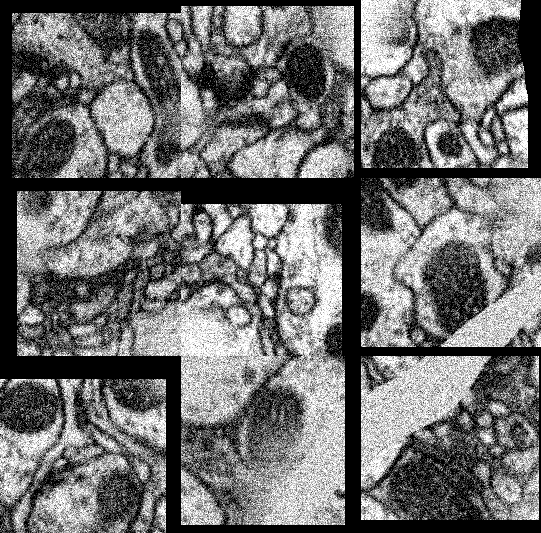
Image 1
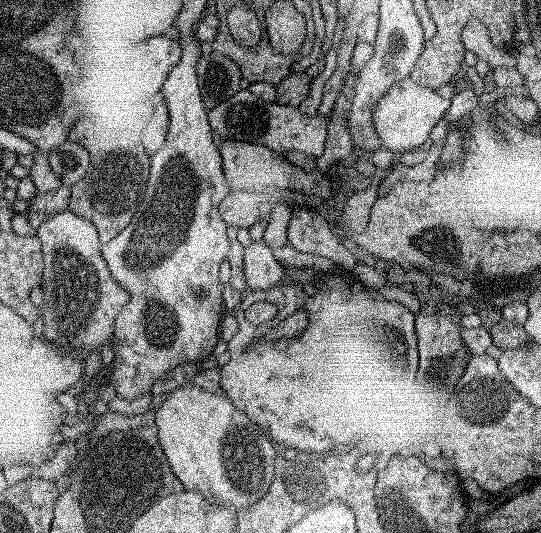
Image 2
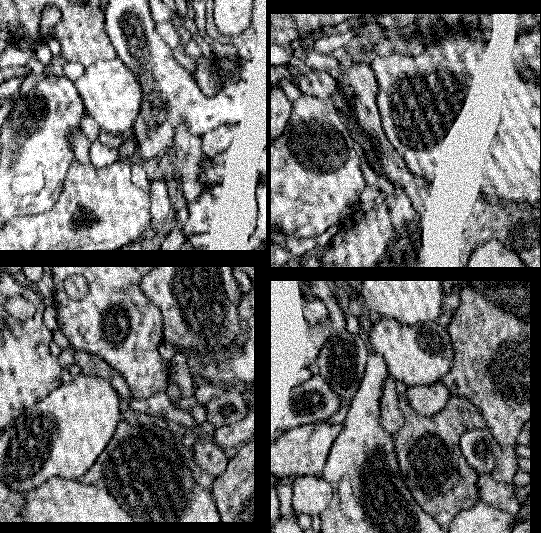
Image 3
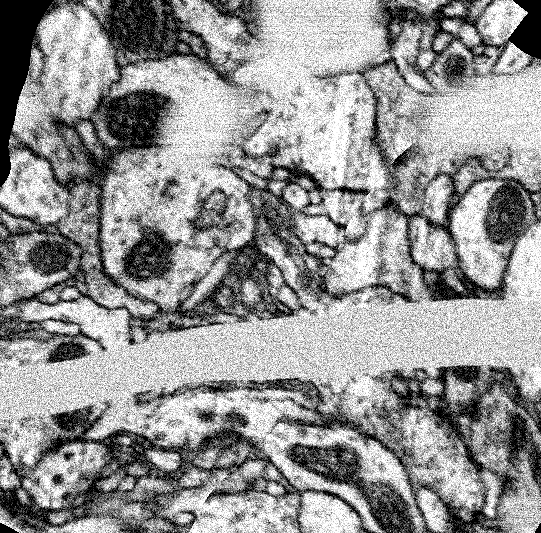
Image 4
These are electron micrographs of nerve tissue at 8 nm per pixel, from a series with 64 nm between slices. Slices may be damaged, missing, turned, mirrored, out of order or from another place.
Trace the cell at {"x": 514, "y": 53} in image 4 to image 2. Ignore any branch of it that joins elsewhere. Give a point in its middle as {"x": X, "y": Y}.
{"x": 6, "y": 141}

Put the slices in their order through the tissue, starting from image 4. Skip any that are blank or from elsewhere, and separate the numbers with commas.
4, 1, 3, 2

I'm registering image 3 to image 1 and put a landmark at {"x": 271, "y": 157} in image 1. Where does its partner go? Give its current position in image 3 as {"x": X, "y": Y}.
{"x": 302, "y": 451}

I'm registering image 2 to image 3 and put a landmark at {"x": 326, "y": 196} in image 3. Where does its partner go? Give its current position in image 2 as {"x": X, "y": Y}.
{"x": 480, "y": 450}

